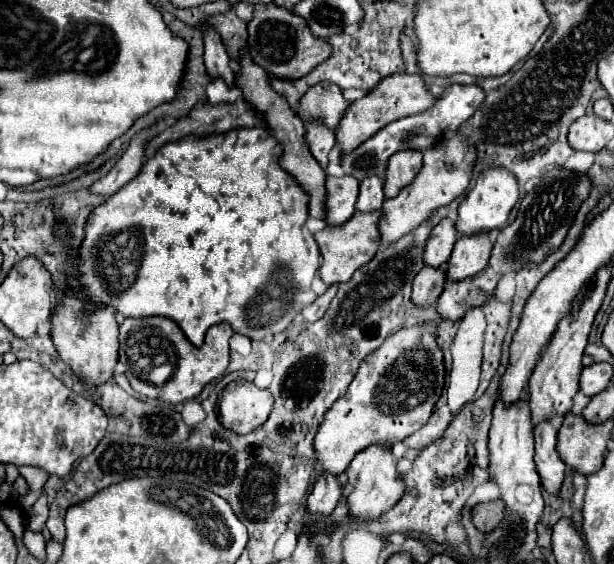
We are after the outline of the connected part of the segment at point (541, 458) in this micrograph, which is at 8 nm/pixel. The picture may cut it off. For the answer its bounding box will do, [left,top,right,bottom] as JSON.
[534,420,566,494]

